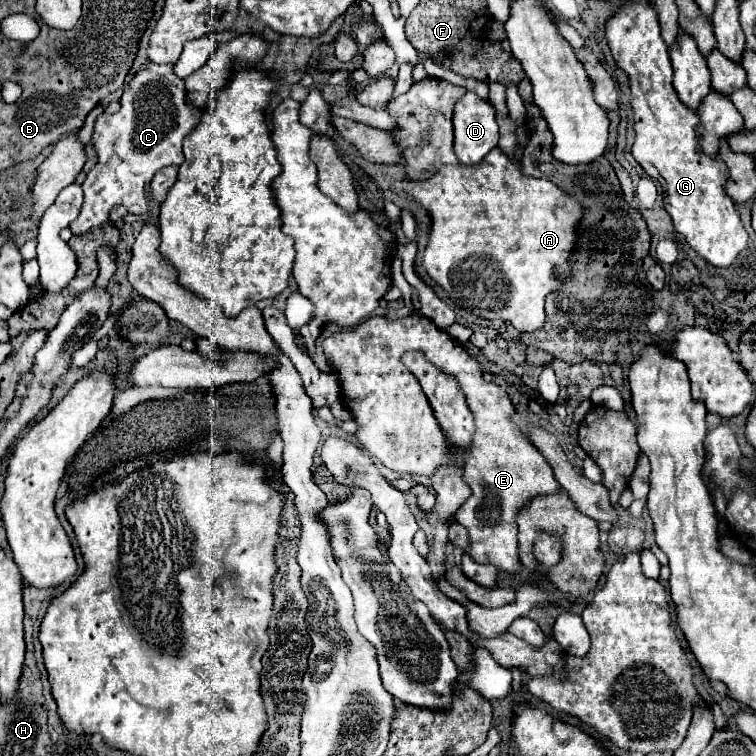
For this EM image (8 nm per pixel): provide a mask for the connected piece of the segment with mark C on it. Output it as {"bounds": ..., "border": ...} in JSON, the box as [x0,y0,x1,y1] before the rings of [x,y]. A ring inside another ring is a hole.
{"bounds":[70,62,208,236],"border":[[[146,62],[142,70],[134,74],[120,104],[120,112],[100,114],[96,120],[92,142],[98,152],[98,164],[88,172],[82,184],[84,204],[80,216],[70,224],[70,230],[76,236],[86,234],[96,226],[104,226],[108,222],[110,208],[116,204],[126,206],[132,214],[144,214],[148,208],[144,188],[158,170],[182,164],[182,142],[208,110],[188,104],[184,80],[172,72],[170,64],[154,62]]]}

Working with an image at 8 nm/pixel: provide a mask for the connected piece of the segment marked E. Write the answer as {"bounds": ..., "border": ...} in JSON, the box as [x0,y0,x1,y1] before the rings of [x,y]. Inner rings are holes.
{"bounds":[322,312,560,574],"border":[[[416,312],[398,320],[372,316],[352,330],[332,334],[322,346],[342,382],[344,404],[360,426],[356,442],[394,472],[430,476],[436,466],[448,462],[450,454],[430,402],[416,382],[416,376],[404,368],[402,354],[408,350],[420,350],[434,366],[458,378],[476,418],[476,434],[472,450],[464,462],[464,480],[472,488],[472,494],[460,510],[456,510],[456,520],[468,530],[468,554],[472,560],[516,574],[520,568],[516,516],[536,496],[556,494],[560,484],[544,456],[512,422],[514,406],[506,390],[498,384],[484,382],[476,358],[472,358],[432,320],[426,320]]]}

